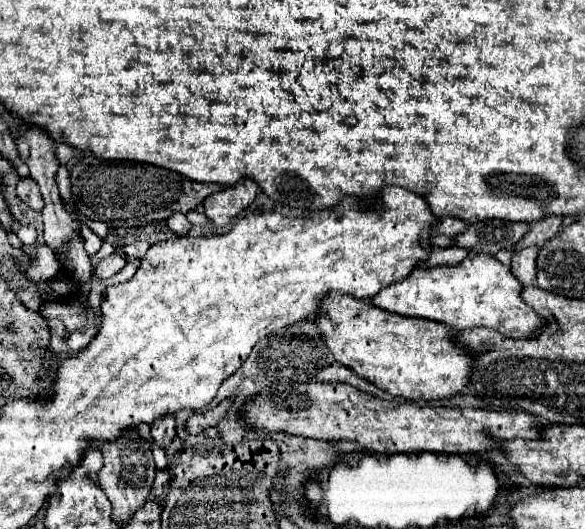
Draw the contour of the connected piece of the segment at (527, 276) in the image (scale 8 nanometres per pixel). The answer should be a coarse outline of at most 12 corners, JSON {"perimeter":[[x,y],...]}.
{"perimeter":[[542,245],[512,255],[512,273],[534,285],[536,257]]}

